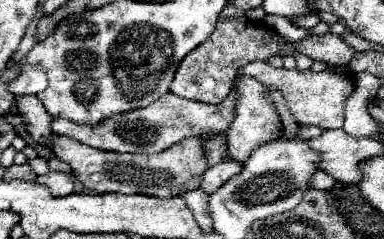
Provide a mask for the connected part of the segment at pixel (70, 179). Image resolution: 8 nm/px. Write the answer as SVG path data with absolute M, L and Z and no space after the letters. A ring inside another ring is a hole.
M46 172L44 176L38 176L36 182L46 184L54 196L66 196L74 192L74 176L72 172Z

